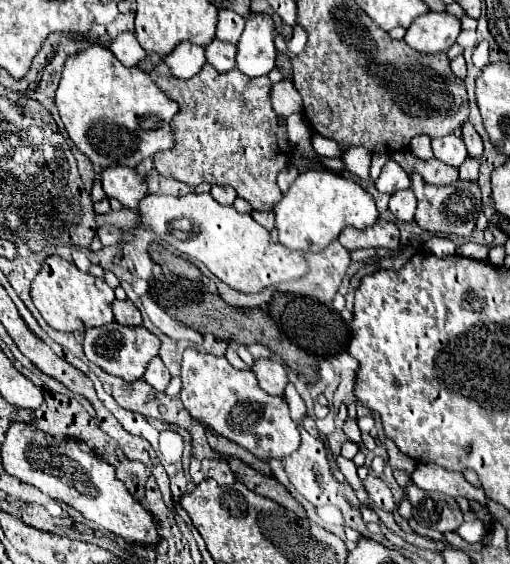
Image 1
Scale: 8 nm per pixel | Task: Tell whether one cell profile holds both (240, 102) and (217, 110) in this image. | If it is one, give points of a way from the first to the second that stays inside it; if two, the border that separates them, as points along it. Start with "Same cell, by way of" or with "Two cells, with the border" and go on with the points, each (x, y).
Same cell, by way of (229, 110)

